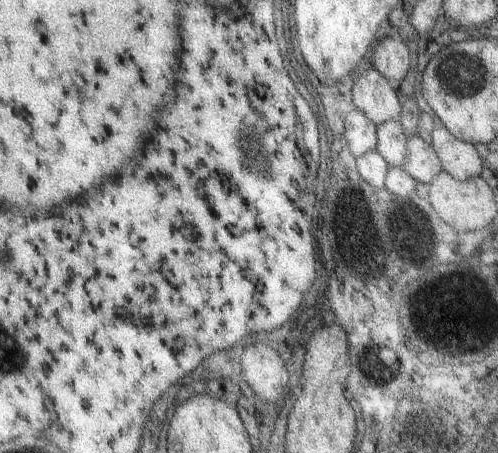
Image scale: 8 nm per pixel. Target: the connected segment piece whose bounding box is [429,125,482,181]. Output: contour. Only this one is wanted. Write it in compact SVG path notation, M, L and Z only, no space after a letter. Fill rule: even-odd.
M440 125L431 131L430 138L429 145L440 160L441 171L460 181L481 174L481 159L472 144L453 138Z

